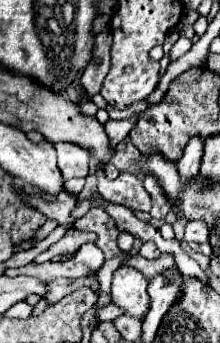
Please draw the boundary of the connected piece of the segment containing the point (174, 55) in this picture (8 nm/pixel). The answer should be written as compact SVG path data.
M179 38L179 40L173 44L171 52L169 52L169 60L171 60L171 62L177 60L177 58L183 56L185 52L189 52L189 48L191 48L191 40L189 40L189 38Z

